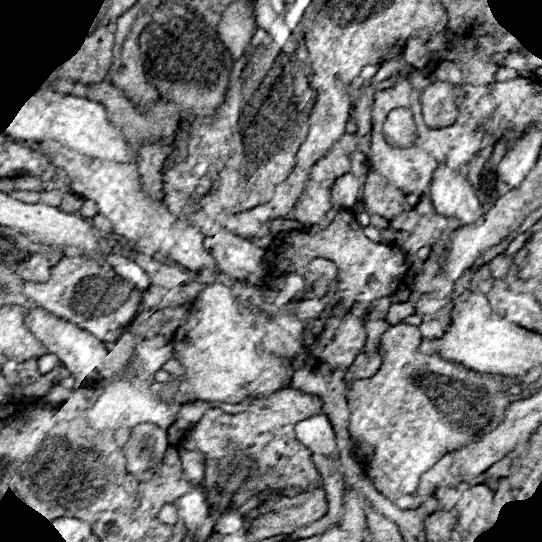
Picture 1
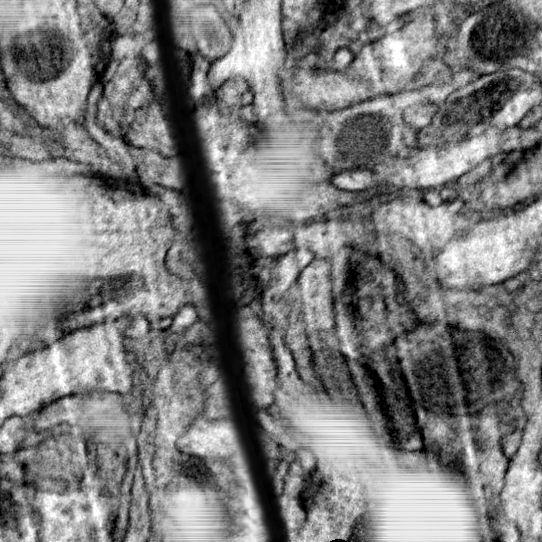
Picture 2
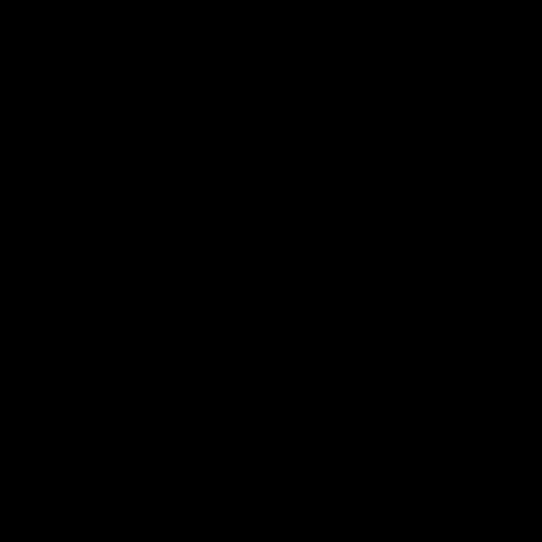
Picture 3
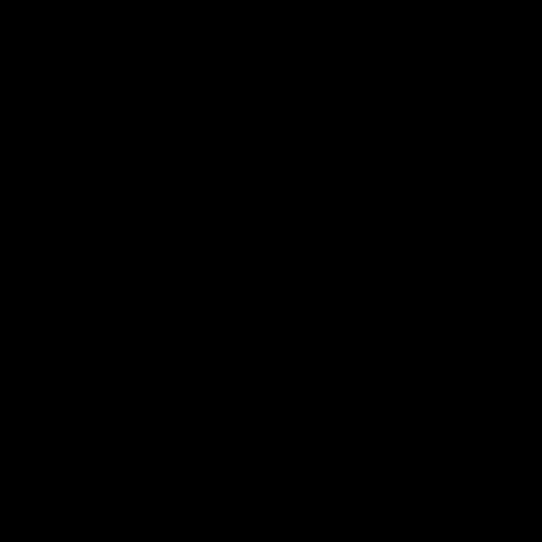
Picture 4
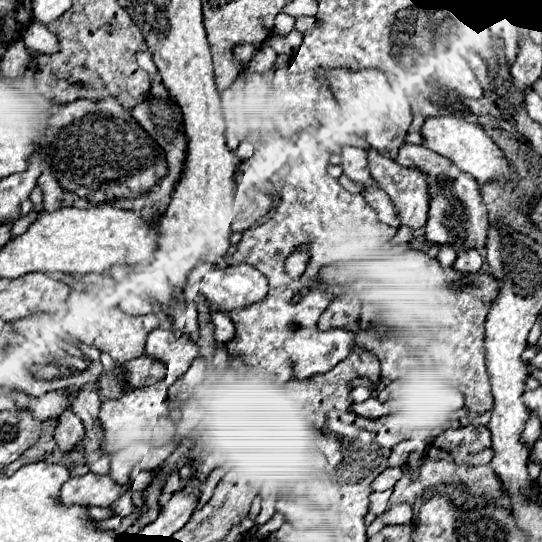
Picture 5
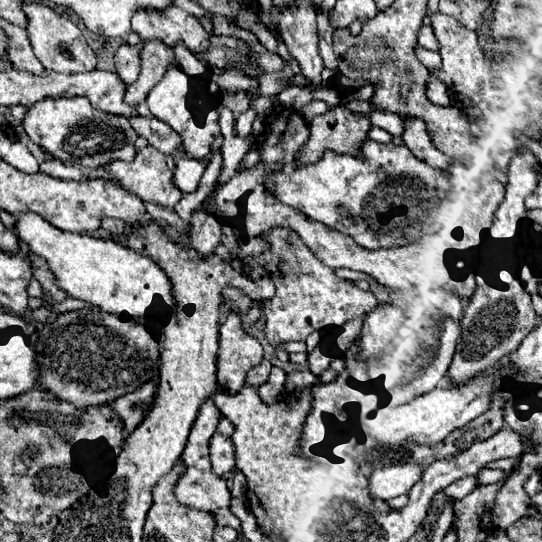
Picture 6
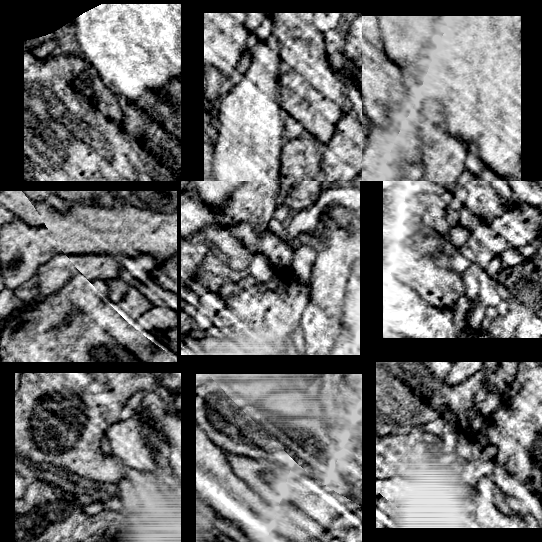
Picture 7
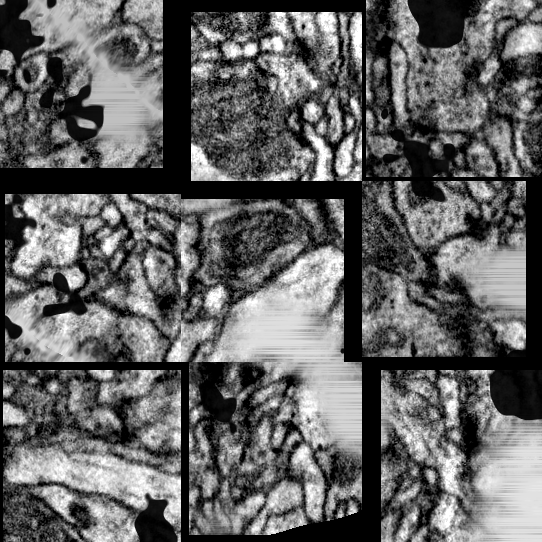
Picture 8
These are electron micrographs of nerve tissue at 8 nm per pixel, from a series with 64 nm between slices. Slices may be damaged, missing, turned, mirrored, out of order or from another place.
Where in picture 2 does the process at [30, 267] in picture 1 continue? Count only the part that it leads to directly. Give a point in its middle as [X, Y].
[420, 116]

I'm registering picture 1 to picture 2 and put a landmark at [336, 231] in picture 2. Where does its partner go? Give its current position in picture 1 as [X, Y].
[176, 246]

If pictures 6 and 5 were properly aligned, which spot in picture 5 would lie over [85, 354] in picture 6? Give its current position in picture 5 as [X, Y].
[99, 158]

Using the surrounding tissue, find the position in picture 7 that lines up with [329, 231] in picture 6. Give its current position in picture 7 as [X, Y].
[336, 313]

